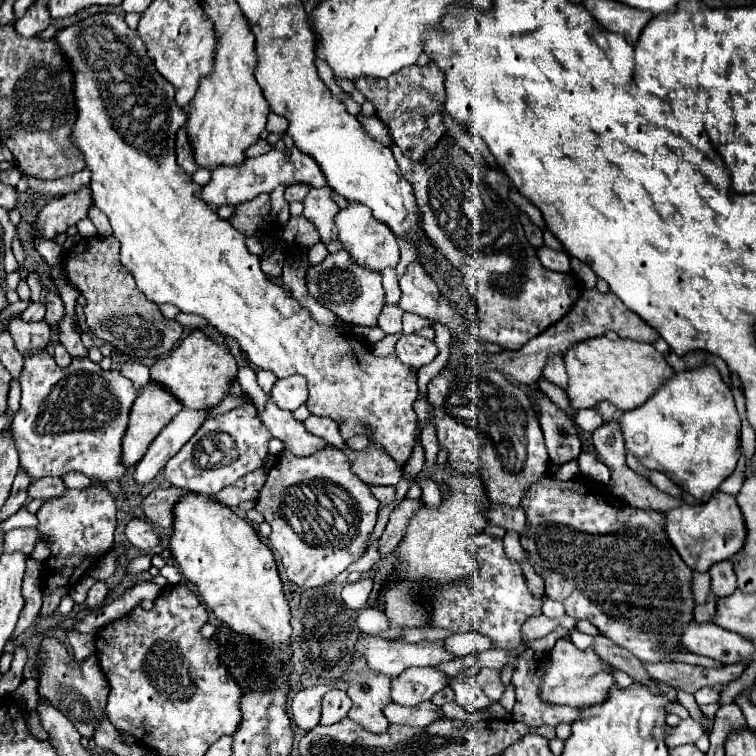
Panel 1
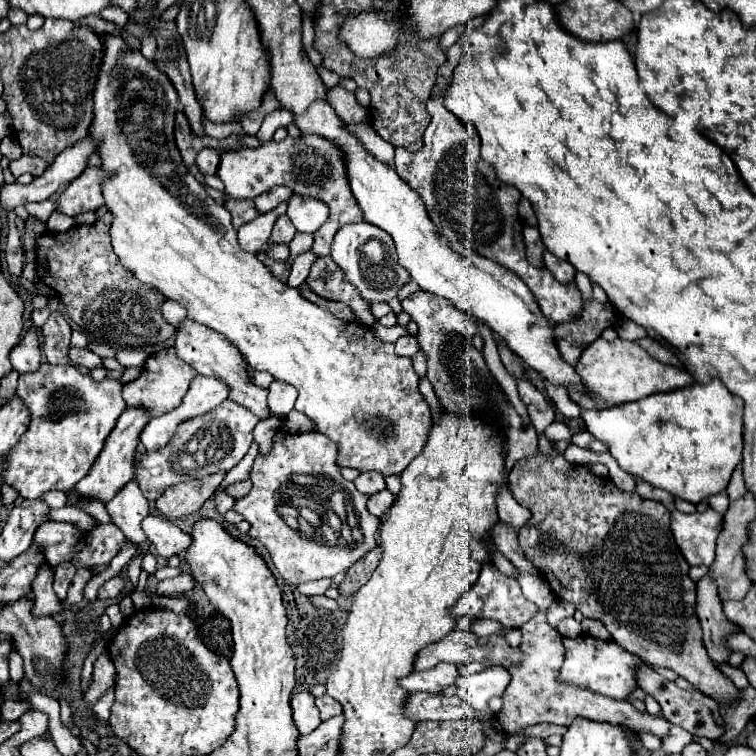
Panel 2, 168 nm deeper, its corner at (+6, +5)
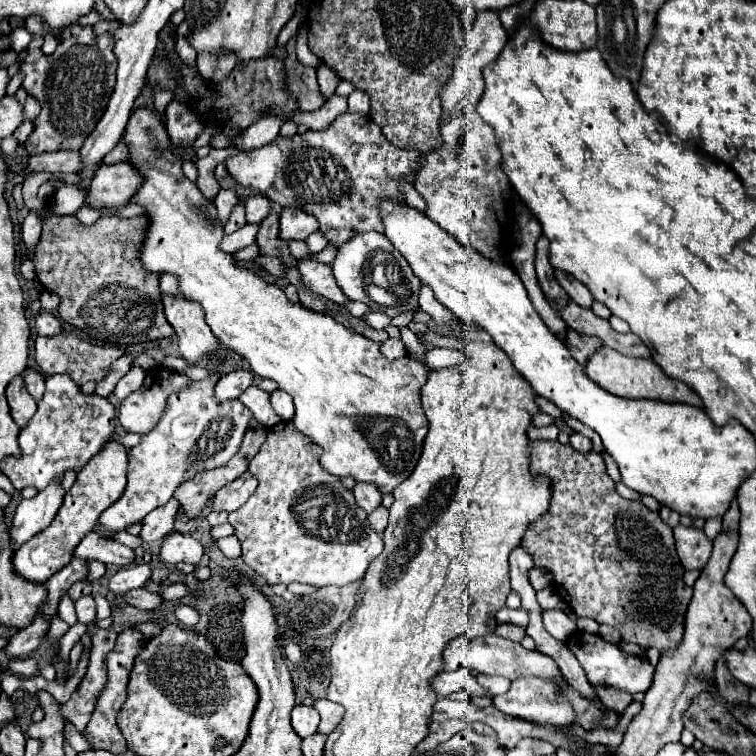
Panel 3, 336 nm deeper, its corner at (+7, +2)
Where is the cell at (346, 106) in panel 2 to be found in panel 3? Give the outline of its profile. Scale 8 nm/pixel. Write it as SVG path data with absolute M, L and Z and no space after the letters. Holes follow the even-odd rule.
M319 64L319 68L317 68L317 80L319 80L319 86L321 86L321 94L323 96L329 98L329 96L335 94L335 88L339 84L339 78L325 64Z

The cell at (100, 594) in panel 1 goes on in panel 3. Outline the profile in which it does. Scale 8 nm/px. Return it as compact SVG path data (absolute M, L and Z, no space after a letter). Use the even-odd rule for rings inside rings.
M137 588L137 590L129 590L125 594L125 600L129 604L133 604L135 608L141 608L141 610L147 610L147 612L159 612L163 602L161 602L161 596L155 594L155 592L149 592L145 588Z

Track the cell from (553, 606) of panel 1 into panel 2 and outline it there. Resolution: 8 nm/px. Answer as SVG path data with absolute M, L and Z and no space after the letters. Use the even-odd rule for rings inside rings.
M538 611L522 629L522 663L514 663L514 667L508 667L512 681L506 687L502 699L504 707L498 713L498 721L504 727L506 733L516 733L526 725L536 723L554 723L554 725L570 725L576 717L586 717L594 721L606 721L606 723L618 723L624 725L636 733L648 731L656 735L658 739L664 739L670 733L670 721L664 719L664 715L650 715L648 711L638 711L628 701L616 701L586 689L568 687L558 679L558 671L564 661L564 645L562 635L558 635L556 629L552 629L546 621L546 613Z

